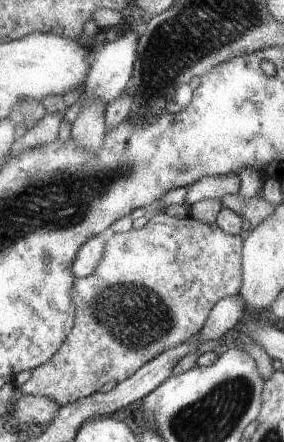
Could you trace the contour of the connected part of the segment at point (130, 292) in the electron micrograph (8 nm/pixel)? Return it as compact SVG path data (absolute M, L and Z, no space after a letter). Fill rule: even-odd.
M158 213L153 216L140 230L130 229L128 232L112 235L106 247L106 256L103 263L90 276L78 278L76 281L76 287L74 288L76 326L73 328L72 334L47 363L31 371L30 379L16 390L17 396L31 394L50 397L61 406L79 402L80 399L91 397L97 391L101 391L101 387L105 383L113 380L123 382L136 374L141 367L155 359L159 354L163 354L164 351L177 347L182 343L189 342L191 338L202 331L203 326L208 321L209 314L212 313L217 303L222 299L239 295L244 282L243 249L244 236L232 236L223 231L216 223L205 225L190 217L178 218L167 213Z

